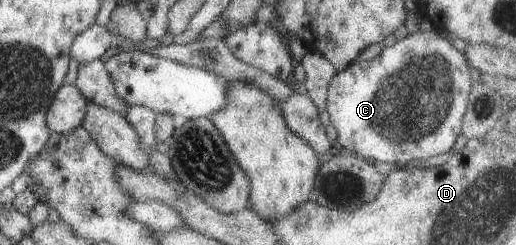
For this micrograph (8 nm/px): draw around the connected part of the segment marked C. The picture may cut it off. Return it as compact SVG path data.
M433 28L430 31L417 30L412 34L408 34L404 39L396 40L390 46L386 46L378 55L370 60L362 60L348 64L342 71L335 72L330 78L327 87L327 96L325 99L325 110L329 115L329 129L334 132L334 138L337 139L341 147L354 151L354 154L365 160L386 161L386 163L396 164L397 162L406 162L414 159L425 159L446 153L452 147L454 139L461 133L461 117L464 113L467 97L472 87L471 78L468 75L467 59L463 53L458 52L449 42L447 38L440 36L439 31Z

